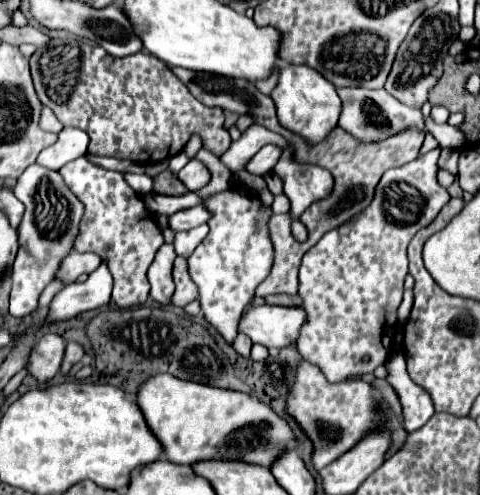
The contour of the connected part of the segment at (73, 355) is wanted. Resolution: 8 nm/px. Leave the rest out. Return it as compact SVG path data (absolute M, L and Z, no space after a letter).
M69 342L67 348L65 348L65 358L63 358L63 364L61 364L61 374L67 376L71 366L75 362L79 362L81 358L83 358L83 348L79 344L75 344L75 342Z

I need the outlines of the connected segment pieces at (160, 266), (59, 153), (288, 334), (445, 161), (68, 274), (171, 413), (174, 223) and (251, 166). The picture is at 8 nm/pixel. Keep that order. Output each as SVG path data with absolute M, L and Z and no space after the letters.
M163 244L159 248L151 268L149 268L149 284L151 284L151 298L159 304L171 304L171 296L175 292L175 284L171 278L175 250L171 244Z
M63 128L61 138L49 146L45 152L39 154L39 164L45 166L45 168L51 168L51 170L59 170L63 164L79 158L79 156L85 156L87 154L87 144L89 144L89 136L79 130L79 128Z
M253 306L239 320L239 332L265 348L282 349L299 338L299 328L305 322L303 308L285 306Z
M449 148L443 150L441 158L439 158L439 168L445 168L451 174L457 174L457 158L459 158L457 150L449 150Z
M69 252L69 256L65 256L63 264L59 266L59 272L57 272L55 278L61 280L61 282L65 282L65 284L71 284L81 274L89 274L91 270L95 270L99 264L101 264L99 256L95 256L91 252L85 252L85 254Z
M159 374L141 384L137 404L147 426L161 442L165 458L175 464L191 466L199 460L219 458L245 460L269 468L287 446L295 444L289 424L269 406L243 392L195 384L171 374Z
M195 206L195 208L187 208L187 210L179 210L173 216L169 216L169 226L179 232L179 230L191 230L195 226L205 224L211 218L211 212L207 212L207 208L203 206Z
M269 144L269 146L261 148L261 150L253 156L253 160L249 160L249 164L245 166L245 170L251 172L251 174L257 174L257 176L265 176L267 172L273 170L273 166L277 164L279 156L281 156L281 150L279 150L277 146L271 146L271 144Z

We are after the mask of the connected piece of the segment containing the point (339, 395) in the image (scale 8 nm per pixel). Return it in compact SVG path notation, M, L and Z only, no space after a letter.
M301 360L295 372L295 382L289 386L285 400L287 414L299 424L313 444L313 468L321 470L349 452L363 436L393 428L393 412L381 406L373 394L371 384L363 380L331 384L319 366Z

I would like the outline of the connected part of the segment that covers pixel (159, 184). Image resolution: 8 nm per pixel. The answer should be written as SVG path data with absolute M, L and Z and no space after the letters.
M169 170L161 172L159 176L153 178L155 180L155 186L153 186L153 192L157 194L167 194L167 196L181 196L187 192L187 188L183 186L181 180L177 180L177 176Z

